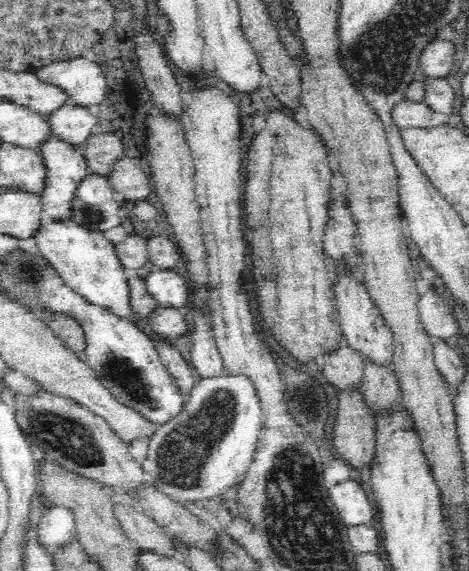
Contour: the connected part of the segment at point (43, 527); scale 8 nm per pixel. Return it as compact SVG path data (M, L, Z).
M61 504L46 509L39 525L39 538L43 544L54 549L76 534L76 520L73 510Z

